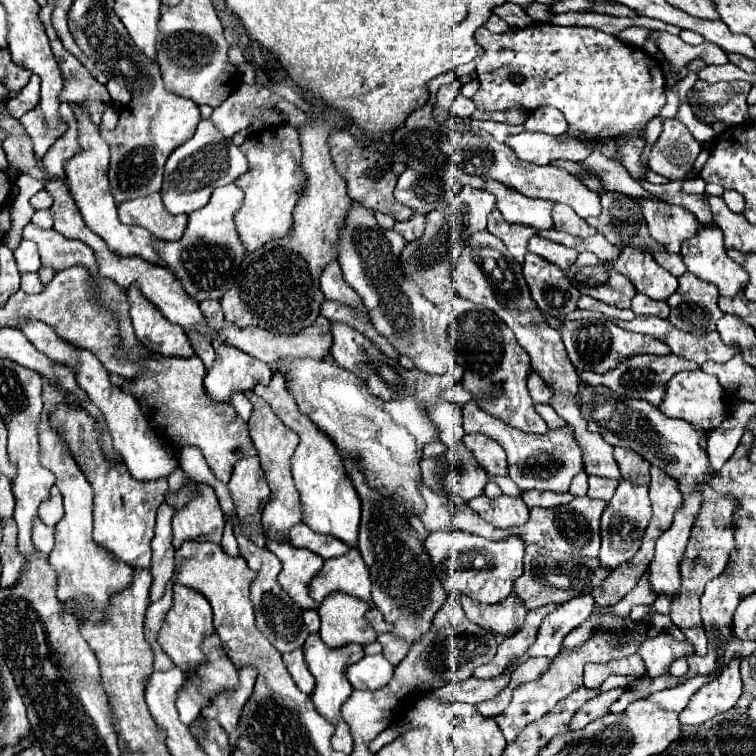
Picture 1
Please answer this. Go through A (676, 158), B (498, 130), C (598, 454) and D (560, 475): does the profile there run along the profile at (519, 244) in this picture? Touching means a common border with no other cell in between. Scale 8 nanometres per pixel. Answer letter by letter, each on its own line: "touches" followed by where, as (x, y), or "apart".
A: apart
B: apart
C: touches (505, 246)
D: apart

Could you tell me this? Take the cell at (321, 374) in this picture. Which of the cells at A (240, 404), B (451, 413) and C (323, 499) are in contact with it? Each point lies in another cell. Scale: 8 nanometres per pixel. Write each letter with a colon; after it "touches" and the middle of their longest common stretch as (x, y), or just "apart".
A: apart
B: touches (434, 424)
C: touches (305, 414)

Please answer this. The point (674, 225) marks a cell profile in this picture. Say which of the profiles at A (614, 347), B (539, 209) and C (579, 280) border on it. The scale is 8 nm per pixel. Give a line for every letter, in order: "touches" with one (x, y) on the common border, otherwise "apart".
A: apart
B: apart
C: apart

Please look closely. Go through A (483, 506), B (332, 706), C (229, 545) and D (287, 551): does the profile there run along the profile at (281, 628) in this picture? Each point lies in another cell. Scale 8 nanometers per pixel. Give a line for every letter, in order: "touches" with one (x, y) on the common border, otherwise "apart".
A: apart
B: touches (305, 640)
C: touches (235, 536)
D: touches (279, 582)

